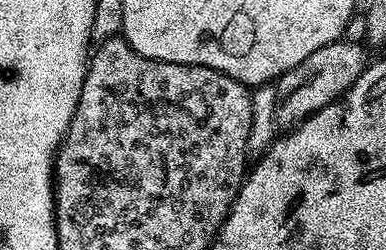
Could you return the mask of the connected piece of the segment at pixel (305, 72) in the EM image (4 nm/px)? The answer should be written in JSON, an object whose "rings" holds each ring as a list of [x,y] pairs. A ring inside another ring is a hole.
{"rings":[[[333,41],[327,47],[312,52],[307,59],[291,71],[285,72],[275,83],[277,90],[276,122],[285,129],[301,124],[315,111],[336,101],[357,81],[369,58],[360,42]],[[284,126],[284,127],[283,127]]]}

